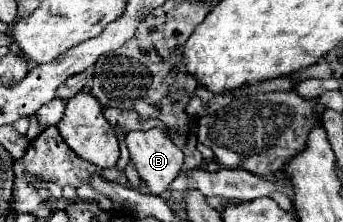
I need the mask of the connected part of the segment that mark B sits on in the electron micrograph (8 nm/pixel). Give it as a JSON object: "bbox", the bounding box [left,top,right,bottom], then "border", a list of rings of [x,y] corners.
{"bbox":[126,129,184,195],"border":[[[164,129],[130,131],[126,135],[126,145],[140,179],[146,181],[154,195],[162,195],[182,171],[184,153],[172,145]]]}

